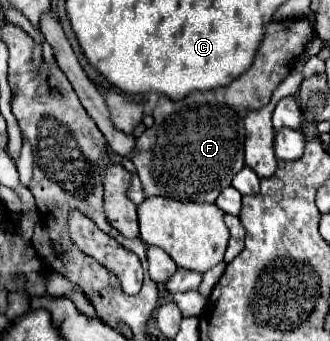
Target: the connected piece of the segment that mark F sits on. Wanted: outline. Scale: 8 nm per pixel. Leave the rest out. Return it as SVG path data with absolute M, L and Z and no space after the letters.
M306 19L272 21L256 51L254 63L228 87L212 91L194 91L180 101L160 95L154 109L154 125L138 139L132 163L142 181L146 197L168 197L176 201L214 203L232 175L244 167L244 115L268 103L276 85L294 67L304 45L312 39L314 27Z

